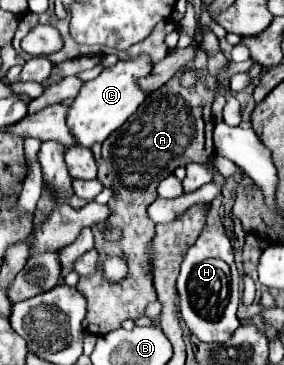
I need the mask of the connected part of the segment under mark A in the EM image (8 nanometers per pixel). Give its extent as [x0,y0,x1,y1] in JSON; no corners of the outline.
[77,49,217,335]

